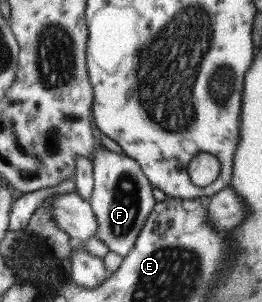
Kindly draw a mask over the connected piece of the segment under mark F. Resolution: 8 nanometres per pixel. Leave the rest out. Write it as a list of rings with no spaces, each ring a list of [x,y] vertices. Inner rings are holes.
[[[108,149],[92,153],[93,187],[88,197],[96,221],[95,239],[99,239],[109,252],[125,256],[134,246],[155,199],[151,194],[152,185],[141,171],[139,164],[126,155],[113,153]]]

